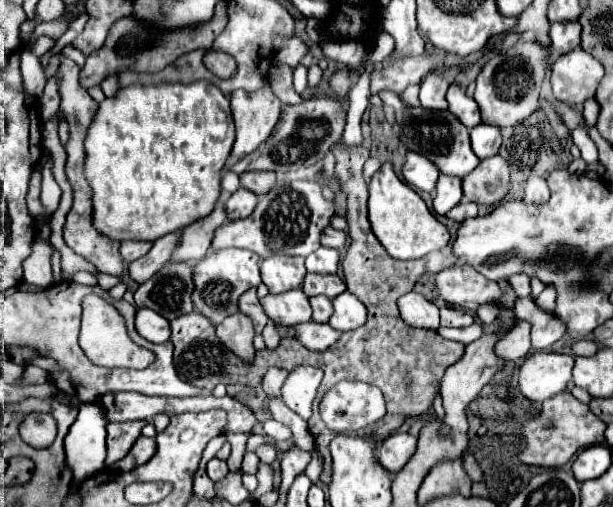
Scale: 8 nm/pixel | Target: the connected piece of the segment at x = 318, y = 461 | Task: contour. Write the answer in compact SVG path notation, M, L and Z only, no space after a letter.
M313 448L313 450L311 450L311 462L307 464L305 474L309 476L309 480L311 480L313 484L319 484L319 476L321 476L321 472L323 472L323 456L319 454L317 448Z

